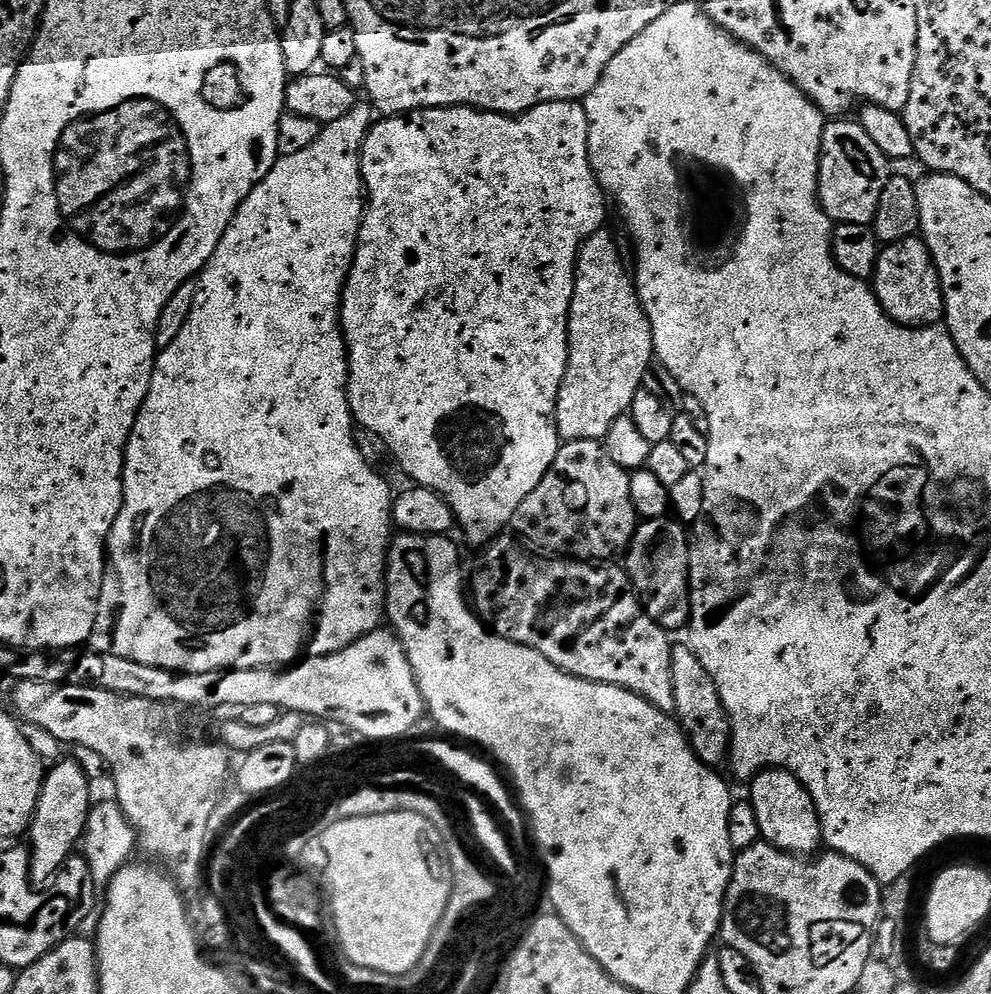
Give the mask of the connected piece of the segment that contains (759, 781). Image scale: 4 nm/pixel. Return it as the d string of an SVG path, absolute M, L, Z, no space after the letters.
M765 768L752 777L750 787L750 803L758 818L758 830L763 843L793 854L816 854L821 851L824 835L820 829L814 798L810 798L806 786L802 786L802 782L798 782L794 774L784 768Z

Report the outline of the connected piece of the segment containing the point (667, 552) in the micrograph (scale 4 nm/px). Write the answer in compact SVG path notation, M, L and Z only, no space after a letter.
M672 518L646 520L637 527L626 553L626 571L636 587L640 603L670 634L687 629L692 614L692 603L688 593L688 545L689 533L683 523Z

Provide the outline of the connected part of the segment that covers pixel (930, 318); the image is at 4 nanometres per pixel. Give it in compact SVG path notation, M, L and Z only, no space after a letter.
M913 238L894 242L881 251L876 263L874 291L882 310L886 310L888 317L897 320L900 324L905 324L907 328L930 328L944 320L944 287L940 284L936 263L923 239Z

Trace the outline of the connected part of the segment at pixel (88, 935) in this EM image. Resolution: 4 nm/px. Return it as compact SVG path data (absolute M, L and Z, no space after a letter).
M108 800L104 802L97 801L93 805L91 811L88 812L87 826L84 828L82 855L90 866L91 877L94 878L95 902L90 913L82 918L82 922L74 930L75 935L82 940L92 940L95 937L104 913L109 882L131 861L129 858L134 850L137 851L139 845L136 830L125 818L120 805L114 800Z

